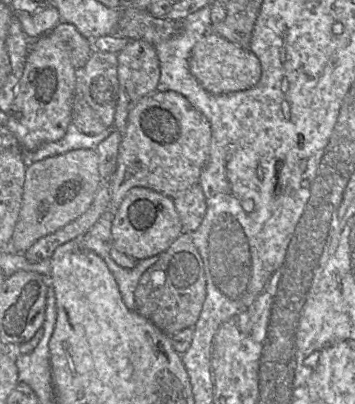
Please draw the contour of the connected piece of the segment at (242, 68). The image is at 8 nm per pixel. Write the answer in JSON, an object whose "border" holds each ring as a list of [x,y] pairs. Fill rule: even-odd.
{"border":[[[212,31],[194,45],[189,69],[202,87],[214,95],[248,90],[261,78],[261,63],[250,49],[242,48]]]}

